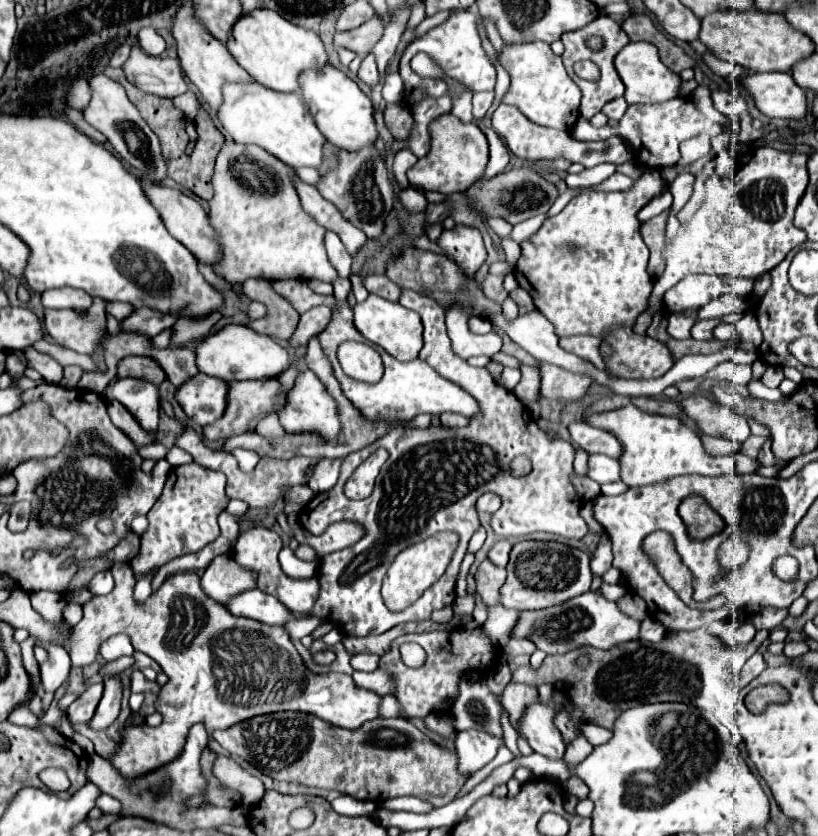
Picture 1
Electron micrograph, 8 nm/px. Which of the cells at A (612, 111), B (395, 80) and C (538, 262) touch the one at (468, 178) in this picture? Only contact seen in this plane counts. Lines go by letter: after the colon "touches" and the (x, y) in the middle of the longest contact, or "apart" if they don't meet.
A: apart
B: apart
C: apart

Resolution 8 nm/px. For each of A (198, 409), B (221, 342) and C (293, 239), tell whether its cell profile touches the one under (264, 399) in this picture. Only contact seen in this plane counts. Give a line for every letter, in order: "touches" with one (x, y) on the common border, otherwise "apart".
A: touches (223, 411)
B: touches (252, 379)
C: apart

